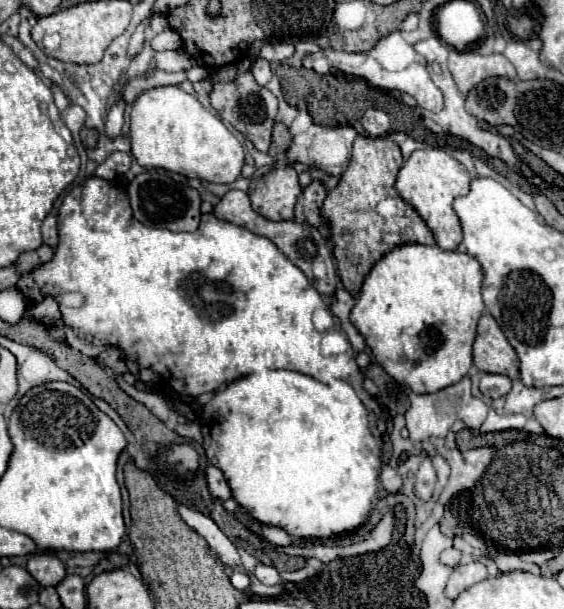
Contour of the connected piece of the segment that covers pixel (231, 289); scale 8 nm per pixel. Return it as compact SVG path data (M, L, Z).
M88 178L84 184L80 186L74 186L62 206L60 206L60 212L58 212L58 234L60 234L60 240L58 240L58 246L56 246L56 252L54 252L54 258L48 262L48 264L42 264L40 268L34 268L32 272L28 274L22 274L16 288L34 304L38 304L38 294L42 296L54 296L58 300L61 306L60 312L62 318L64 318L64 324L70 326L76 336L82 340L82 342L88 342L88 344L96 344L96 346L116 346L120 348L128 360L134 360L140 364L140 368L150 368L152 372L160 374L164 380L170 382L170 386L182 394L182 396L200 396L200 394L206 394L206 392L216 392L218 388L222 388L224 384L240 378L240 376L246 376L250 372L264 372L264 370L292 370L292 372L302 372L302 374L308 374L316 380L326 380L326 378L342 378L346 380L354 390L356 394L360 396L360 400L364 402L364 406L368 408L368 420L370 420L370 430L374 436L382 436L386 432L386 418L384 418L384 412L380 408L380 404L364 390L362 382L364 382L364 374L362 370L358 368L354 356L350 354L340 354L340 356L330 356L330 358L324 358L320 354L320 340L322 340L322 332L318 332L312 324L312 312L320 306L326 306L322 296L316 292L316 288L310 284L310 280L304 276L304 272L300 268L296 268L278 248L272 240L264 238L264 236L256 236L252 234L250 230L242 228L242 226L236 226L236 224L230 224L226 220L220 220L216 218L214 214L202 214L202 220L200 220L200 226L198 230L194 232L170 232L170 230L160 230L160 228L146 228L144 224L140 224L134 216L132 216L132 210L130 210L130 204L128 204L128 194L124 188L116 186L116 184L110 184L102 178Z

